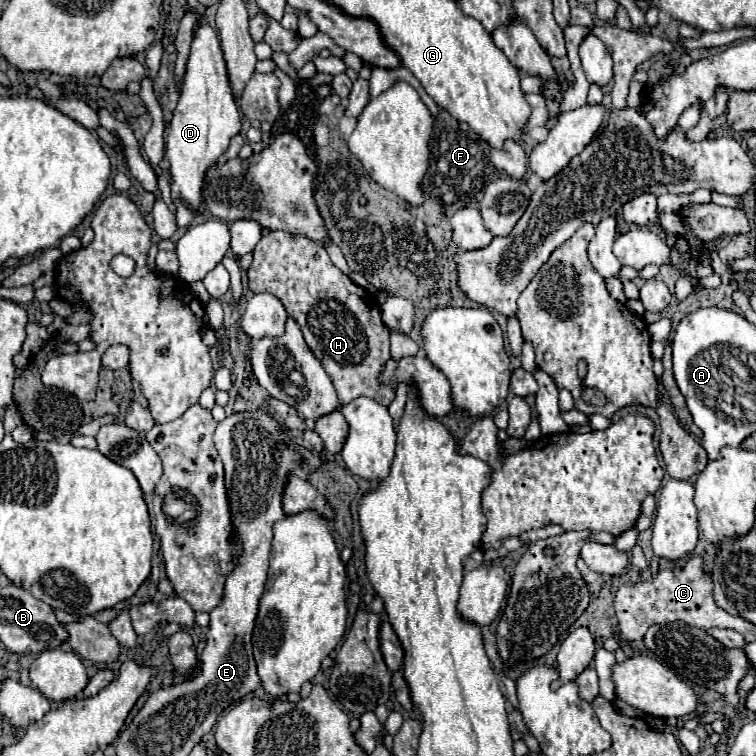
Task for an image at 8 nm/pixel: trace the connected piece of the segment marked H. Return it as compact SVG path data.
M282 230L266 232L254 248L254 260L248 270L248 288L254 294L274 294L284 304L286 312L298 322L306 344L332 378L340 404L348 404L358 396L368 396L384 406L394 400L394 390L388 384L378 382L378 372L390 358L388 328L380 318L380 304L372 292L356 286L344 272L340 272L322 246L312 244L306 236L294 236Z

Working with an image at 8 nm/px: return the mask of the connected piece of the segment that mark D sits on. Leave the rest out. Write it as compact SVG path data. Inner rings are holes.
M198 24L194 28L192 50L186 64L180 100L174 110L174 118L168 126L166 136L166 154L170 158L170 172L172 172L170 186L172 186L172 198L178 208L176 222L180 228L190 226L194 218L192 208L204 206L202 202L204 172L224 154L224 150L230 144L230 138L238 132L240 132L240 116L232 88L228 84L228 72L218 34L212 32L212 26ZM186 204L190 204L192 208L188 208Z

